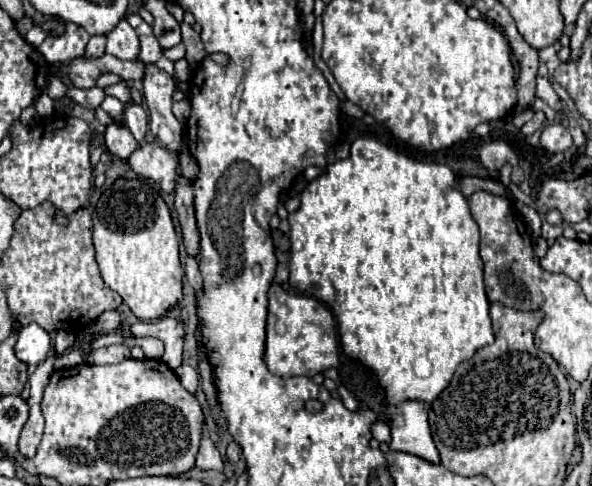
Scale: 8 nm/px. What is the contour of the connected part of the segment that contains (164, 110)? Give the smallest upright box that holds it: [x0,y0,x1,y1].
[143,66,187,152]

